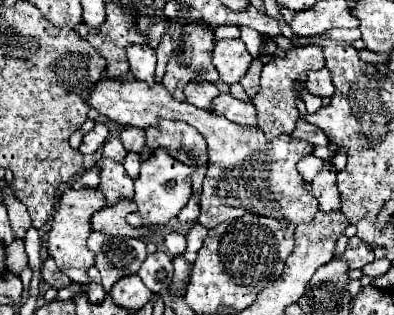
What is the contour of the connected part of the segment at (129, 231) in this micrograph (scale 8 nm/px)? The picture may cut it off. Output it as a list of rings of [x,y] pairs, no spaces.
[[[118,200],[114,206],[102,208],[92,216],[92,228],[108,236],[130,236],[130,238],[148,238],[150,228],[132,228],[126,222],[126,214],[134,212],[136,204],[132,200]]]

